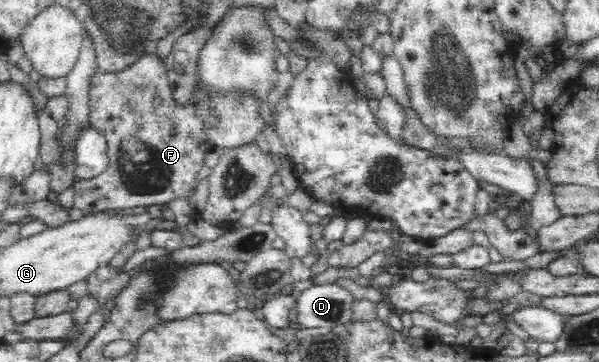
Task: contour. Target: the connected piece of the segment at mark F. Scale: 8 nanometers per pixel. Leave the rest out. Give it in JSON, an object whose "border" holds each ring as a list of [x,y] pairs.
{"border":[[[156,55],[144,56],[122,72],[96,74],[90,87],[88,123],[106,140],[108,164],[100,176],[75,180],[73,207],[94,215],[110,209],[169,203],[181,197],[190,200],[198,183],[197,175],[205,165],[204,155],[212,146],[204,136],[204,121],[195,114],[195,105],[182,106],[173,97],[164,60]]]}

